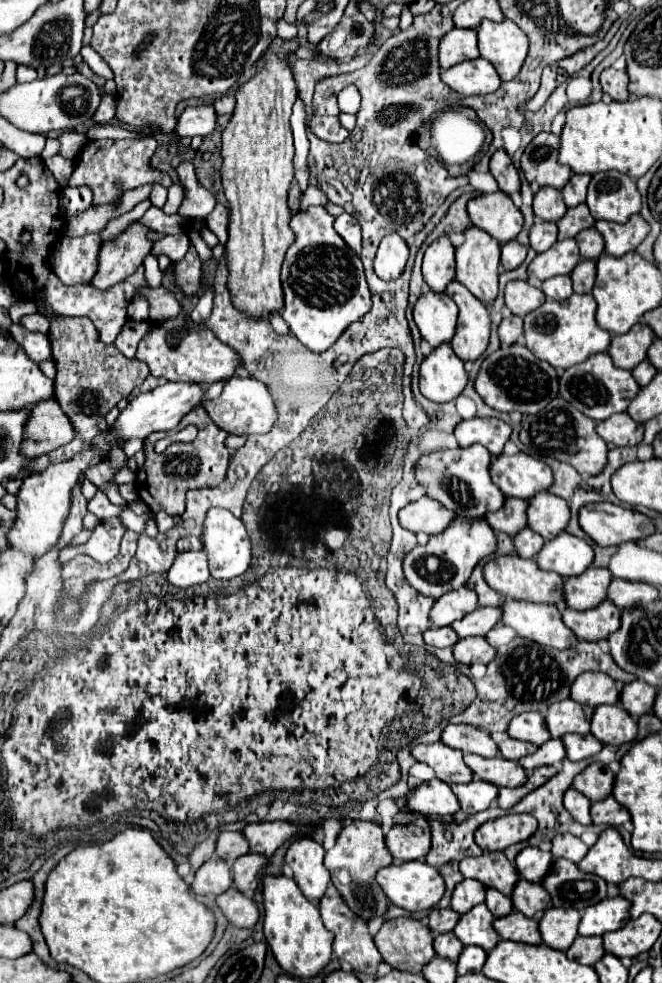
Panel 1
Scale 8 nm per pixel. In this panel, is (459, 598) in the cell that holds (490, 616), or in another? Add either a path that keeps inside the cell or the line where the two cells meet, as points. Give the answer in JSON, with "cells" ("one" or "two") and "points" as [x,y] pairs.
{"cells":"two","points":[[452,626],[454,621],[462,619],[462,617],[465,617],[479,606]]}

